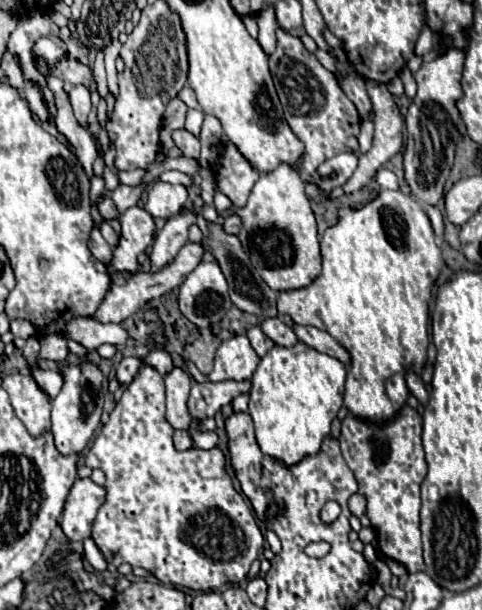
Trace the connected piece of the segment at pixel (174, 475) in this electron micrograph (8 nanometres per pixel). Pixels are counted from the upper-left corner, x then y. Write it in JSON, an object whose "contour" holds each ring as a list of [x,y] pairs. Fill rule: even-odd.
{"contour":[[[141,366],[85,456],[85,466],[103,470],[107,478],[105,502],[93,522],[91,538],[109,564],[119,566],[127,562],[133,568],[141,566],[163,584],[201,592],[249,580],[253,562],[263,560],[265,540],[249,506],[225,472],[223,452],[217,446],[213,450],[191,448],[187,452],[177,452],[171,438],[173,430],[165,420],[163,376],[151,366]]]}

